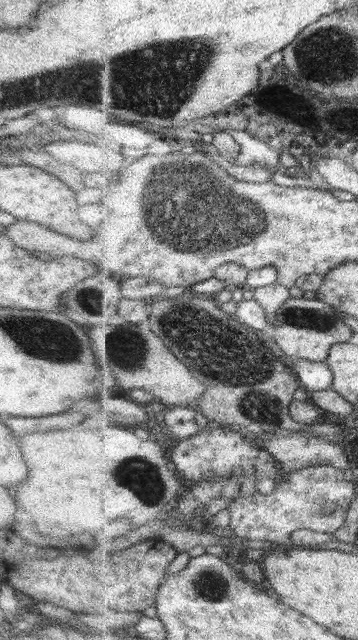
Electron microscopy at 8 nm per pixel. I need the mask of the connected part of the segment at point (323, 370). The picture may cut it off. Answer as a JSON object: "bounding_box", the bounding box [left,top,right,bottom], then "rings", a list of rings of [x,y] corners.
{"bounding_box":[290,358,333,391],"rings":[[[292,358],[290,362],[297,378],[308,391],[328,390],[333,385],[333,371],[327,362],[316,362],[305,358]]]}

